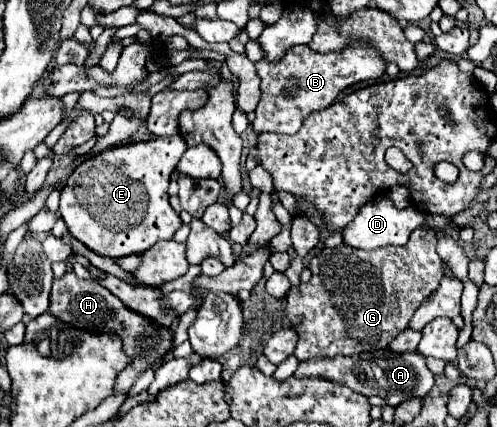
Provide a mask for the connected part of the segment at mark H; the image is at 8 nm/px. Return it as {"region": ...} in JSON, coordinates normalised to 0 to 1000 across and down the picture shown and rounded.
{"region":[[[131,642],[119,656],[107,656],[103,693],[99,693],[99,731],[103,740],[119,745],[123,754],[163,768],[171,778],[199,778],[199,782],[227,782],[239,787],[247,801],[247,824],[264,838],[264,852],[239,871],[231,890],[227,918],[260,918],[264,904],[276,895],[284,871],[296,862],[316,862],[320,852],[332,848],[336,829],[348,815],[348,773],[328,768],[324,759],[312,759],[308,749],[296,749],[296,740],[280,740],[264,731],[252,712],[235,703],[215,674],[199,670],[191,656],[155,656],[151,642]]]}

